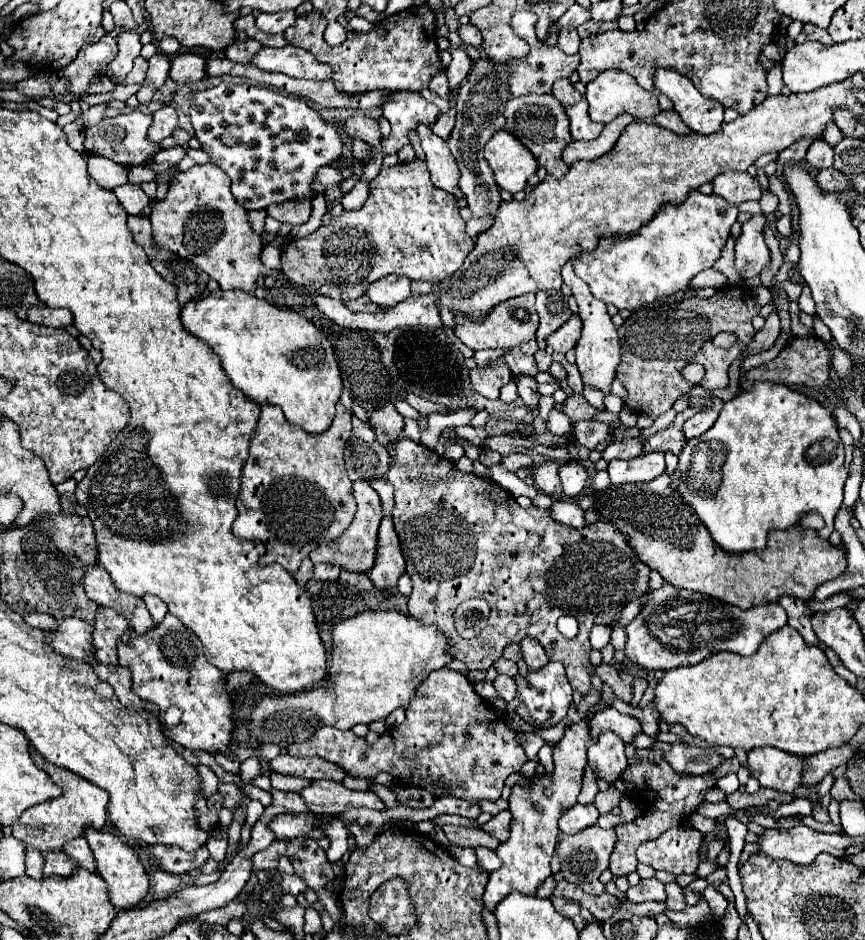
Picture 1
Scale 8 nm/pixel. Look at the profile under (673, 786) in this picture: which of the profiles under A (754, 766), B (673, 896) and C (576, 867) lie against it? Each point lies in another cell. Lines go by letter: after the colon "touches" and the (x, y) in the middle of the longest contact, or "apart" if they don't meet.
A: apart
B: apart
C: touches (613, 848)

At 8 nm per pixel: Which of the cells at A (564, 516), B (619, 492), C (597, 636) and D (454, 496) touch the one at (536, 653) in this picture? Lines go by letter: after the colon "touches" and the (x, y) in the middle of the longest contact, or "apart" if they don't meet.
A: apart
B: apart
C: apart
D: touches (538, 643)

